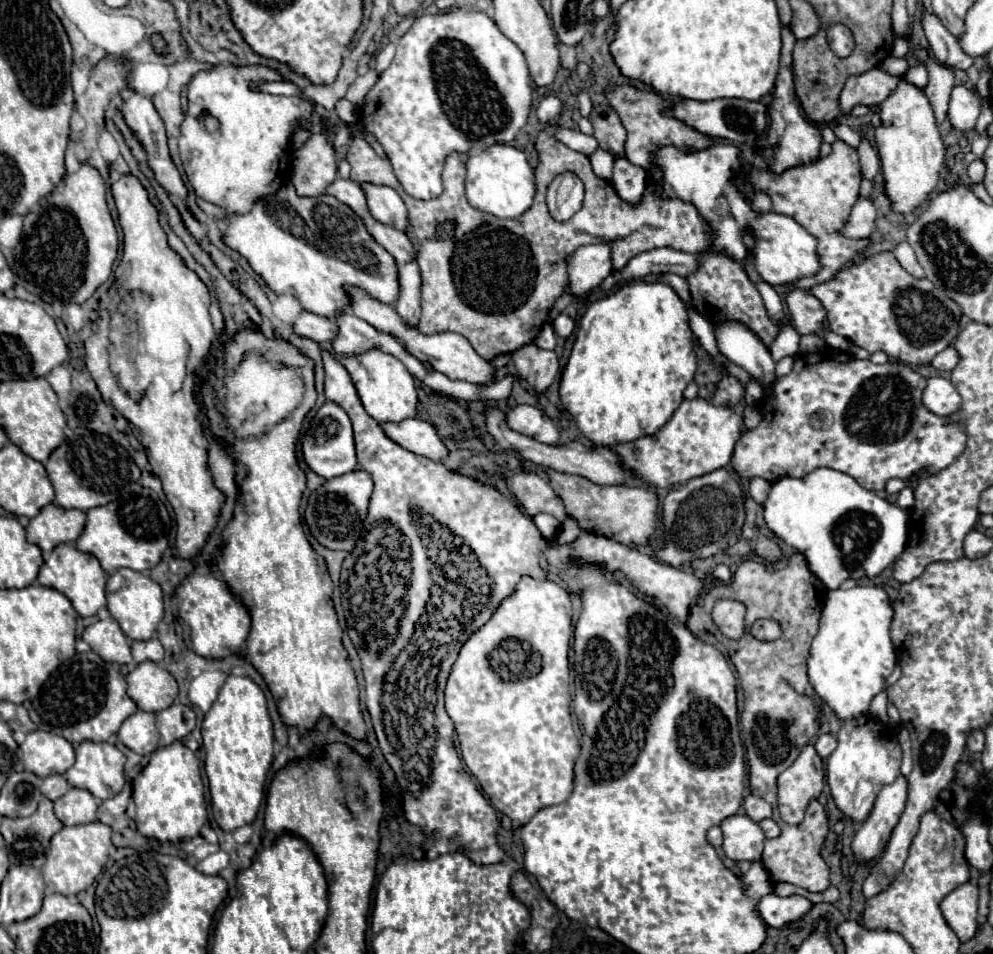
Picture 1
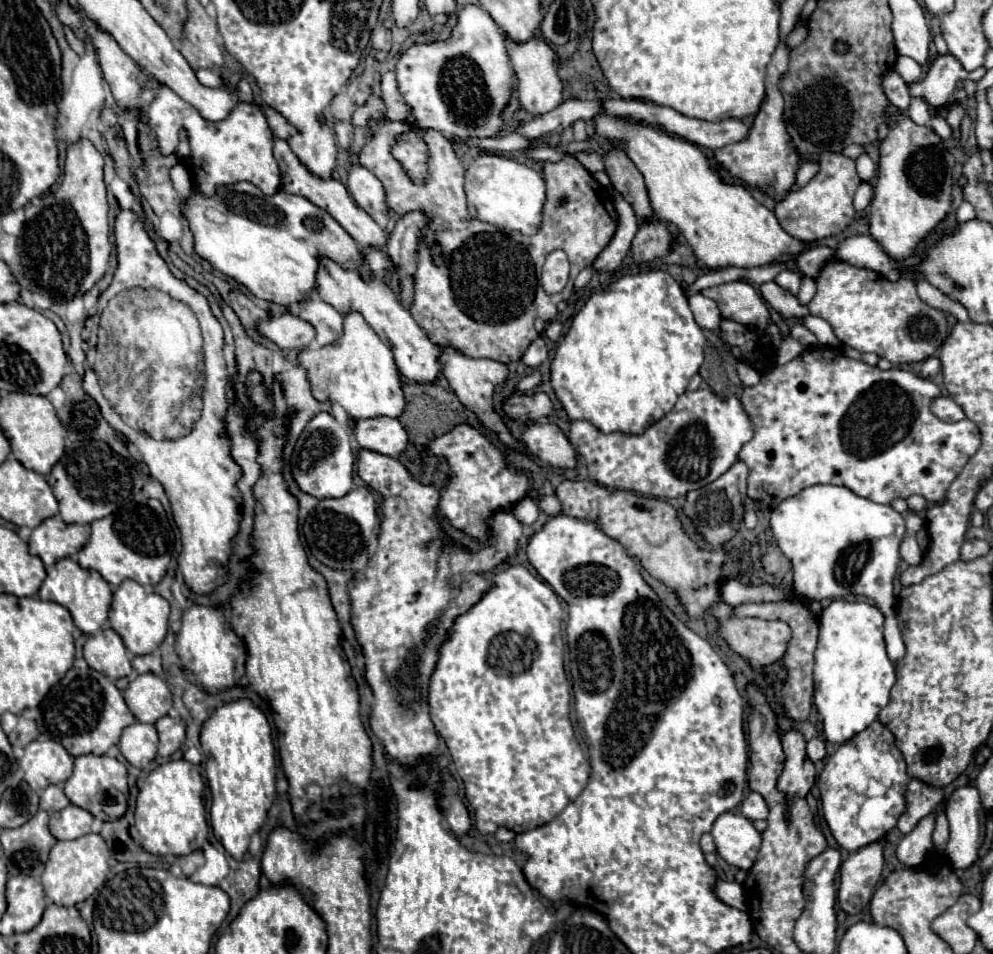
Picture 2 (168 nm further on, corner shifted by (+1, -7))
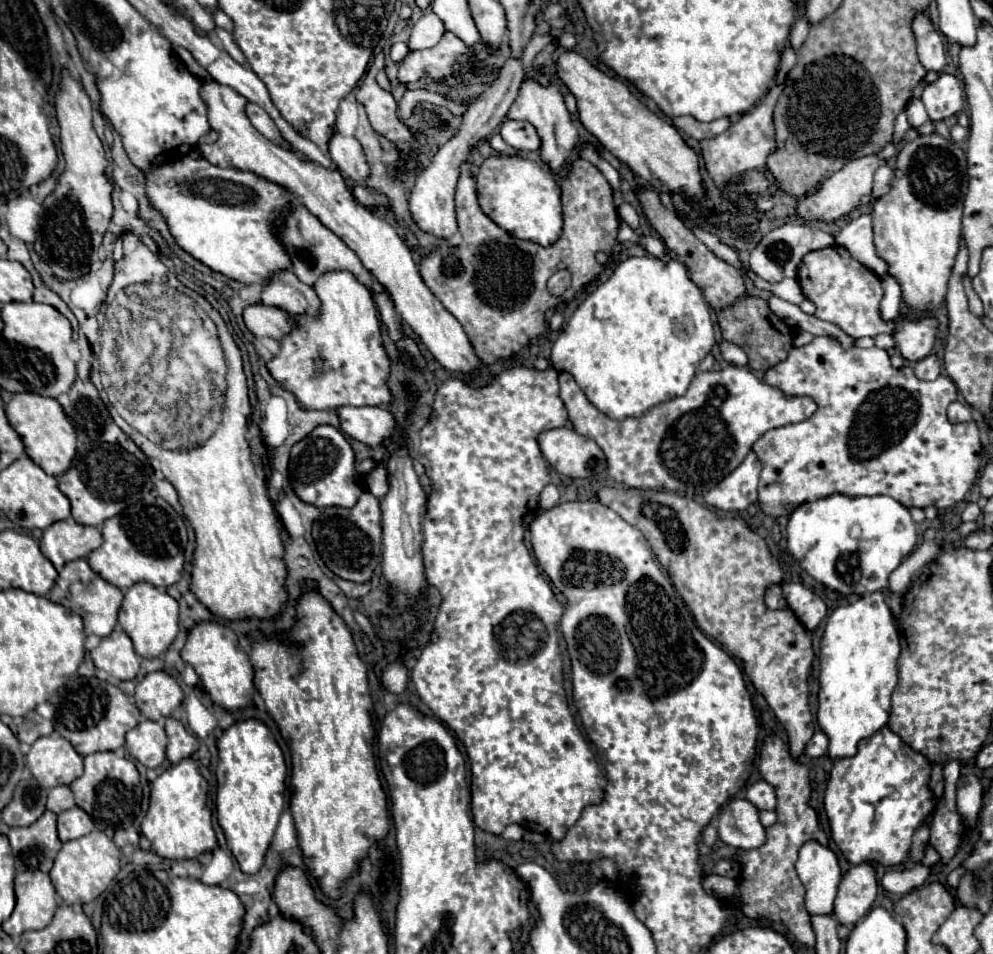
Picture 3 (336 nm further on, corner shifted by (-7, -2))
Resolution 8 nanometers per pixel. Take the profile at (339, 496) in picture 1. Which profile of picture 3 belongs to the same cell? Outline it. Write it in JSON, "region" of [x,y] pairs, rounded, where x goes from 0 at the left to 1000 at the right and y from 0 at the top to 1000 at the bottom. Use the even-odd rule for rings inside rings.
{"region":[[[365,516],[356,532],[328,532],[314,551],[314,564],[326,591],[342,606],[367,612],[375,608],[385,585],[383,528],[373,516]]]}

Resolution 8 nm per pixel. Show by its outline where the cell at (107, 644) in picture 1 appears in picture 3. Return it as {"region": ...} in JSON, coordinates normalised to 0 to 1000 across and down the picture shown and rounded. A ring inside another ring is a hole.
{"region":[[[117,658],[111,667],[103,669],[91,688],[99,702],[105,702],[117,713],[135,713],[141,704],[143,690],[135,683],[133,671],[123,658]]]}

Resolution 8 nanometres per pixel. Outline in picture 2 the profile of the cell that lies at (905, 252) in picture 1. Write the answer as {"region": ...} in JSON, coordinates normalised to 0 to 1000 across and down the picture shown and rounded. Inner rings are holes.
{"region":[[[924,295],[924,297],[922,297],[922,303],[924,303],[924,311],[926,311],[931,318],[935,318],[937,322],[943,322],[943,324],[949,324],[949,326],[953,326],[953,328],[959,328],[965,336],[975,336],[973,324],[971,324],[967,318],[959,316],[957,311],[953,311],[951,307],[947,307],[945,303],[941,303],[937,297]]]}

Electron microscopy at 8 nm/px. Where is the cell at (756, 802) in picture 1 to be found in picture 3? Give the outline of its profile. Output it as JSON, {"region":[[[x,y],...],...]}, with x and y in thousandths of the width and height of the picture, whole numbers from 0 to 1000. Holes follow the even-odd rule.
{"region":[[[769,818],[759,820],[757,824],[753,824],[751,836],[753,836],[763,849],[779,849],[779,847],[781,847],[779,826],[777,826],[773,820],[769,820]]]}

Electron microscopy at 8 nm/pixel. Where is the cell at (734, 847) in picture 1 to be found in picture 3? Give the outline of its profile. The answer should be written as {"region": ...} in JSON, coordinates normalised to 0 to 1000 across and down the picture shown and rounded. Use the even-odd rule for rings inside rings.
{"region":[[[739,836],[727,845],[723,853],[723,876],[727,883],[749,891],[767,887],[771,874],[763,860],[761,845],[749,836]]]}

